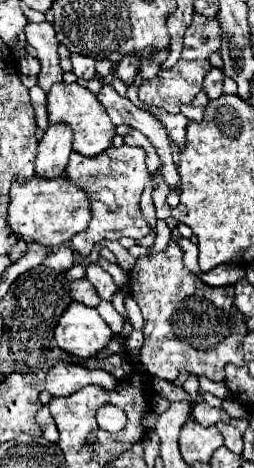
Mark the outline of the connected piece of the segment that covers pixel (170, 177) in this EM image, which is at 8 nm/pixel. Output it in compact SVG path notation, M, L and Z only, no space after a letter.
M103 84L97 98L105 106L113 124L117 124L117 126L119 124L129 124L129 126L141 130L149 138L149 142L157 148L157 154L163 162L165 182L171 188L171 192L167 196L167 204L169 204L169 208L175 208L179 204L179 190L177 190L179 172L177 172L177 166L173 162L171 148L169 148L169 142L167 142L167 134L165 134L165 128L161 126L161 122L157 118L153 118L149 112L139 110L129 98L119 96L111 84Z

